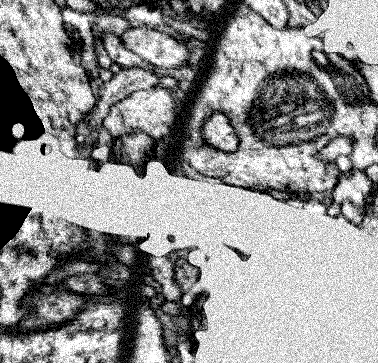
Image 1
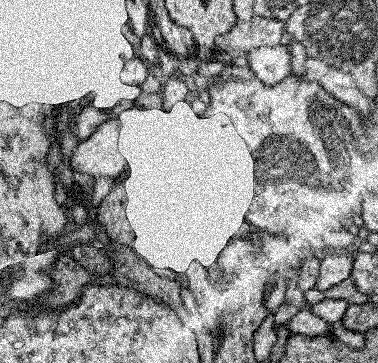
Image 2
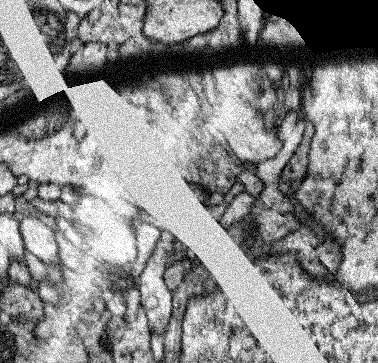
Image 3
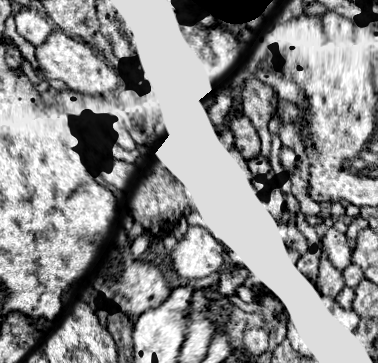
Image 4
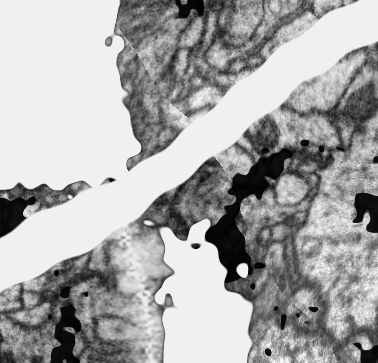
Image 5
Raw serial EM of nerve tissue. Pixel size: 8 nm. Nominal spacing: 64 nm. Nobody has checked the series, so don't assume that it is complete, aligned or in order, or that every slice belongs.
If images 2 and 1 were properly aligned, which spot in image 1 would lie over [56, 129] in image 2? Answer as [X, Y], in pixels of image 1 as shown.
[97, 90]

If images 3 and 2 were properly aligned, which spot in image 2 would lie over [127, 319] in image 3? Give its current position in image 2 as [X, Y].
[243, 321]

